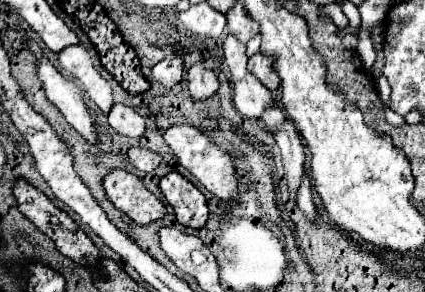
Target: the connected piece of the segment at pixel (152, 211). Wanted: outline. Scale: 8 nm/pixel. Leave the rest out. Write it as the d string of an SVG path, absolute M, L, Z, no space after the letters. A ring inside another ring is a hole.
M111 171L103 187L111 203L129 215L137 225L149 225L167 215L165 205L133 175L127 171Z

